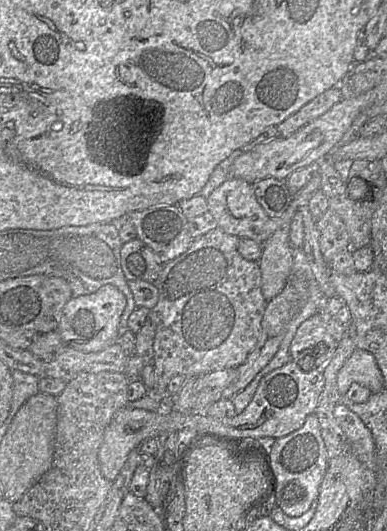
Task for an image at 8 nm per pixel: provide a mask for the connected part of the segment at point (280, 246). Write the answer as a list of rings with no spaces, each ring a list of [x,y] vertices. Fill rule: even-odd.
[[[284,224],[263,243],[257,263],[261,273],[261,291],[266,301],[278,295],[291,277],[293,248],[289,232],[290,224]]]

